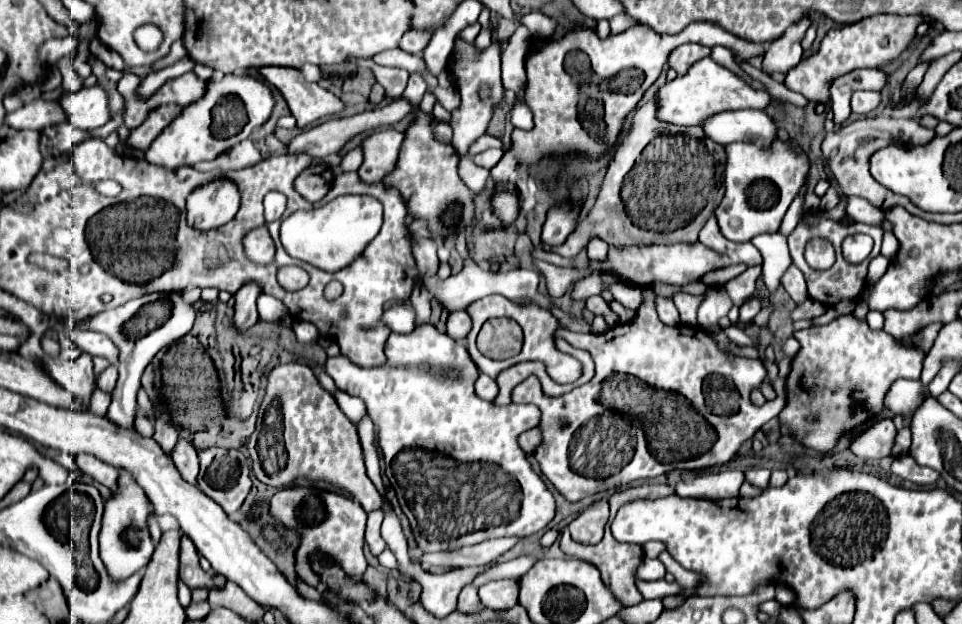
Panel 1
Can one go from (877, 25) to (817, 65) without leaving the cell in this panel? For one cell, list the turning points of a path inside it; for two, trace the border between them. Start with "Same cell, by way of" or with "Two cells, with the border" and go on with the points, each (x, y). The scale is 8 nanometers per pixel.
Same cell, by way of (854, 49), (848, 63), (825, 69)

